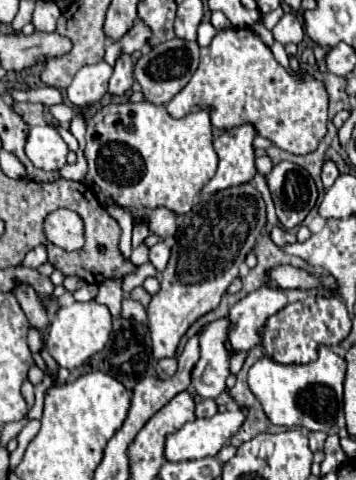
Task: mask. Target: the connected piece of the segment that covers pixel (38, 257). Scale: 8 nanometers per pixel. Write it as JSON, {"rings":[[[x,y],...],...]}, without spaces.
{"rings":[[[44,245],[28,251],[26,257],[24,257],[24,261],[22,261],[24,267],[32,267],[32,269],[36,269],[42,263],[46,263],[46,249],[44,249]]]}

